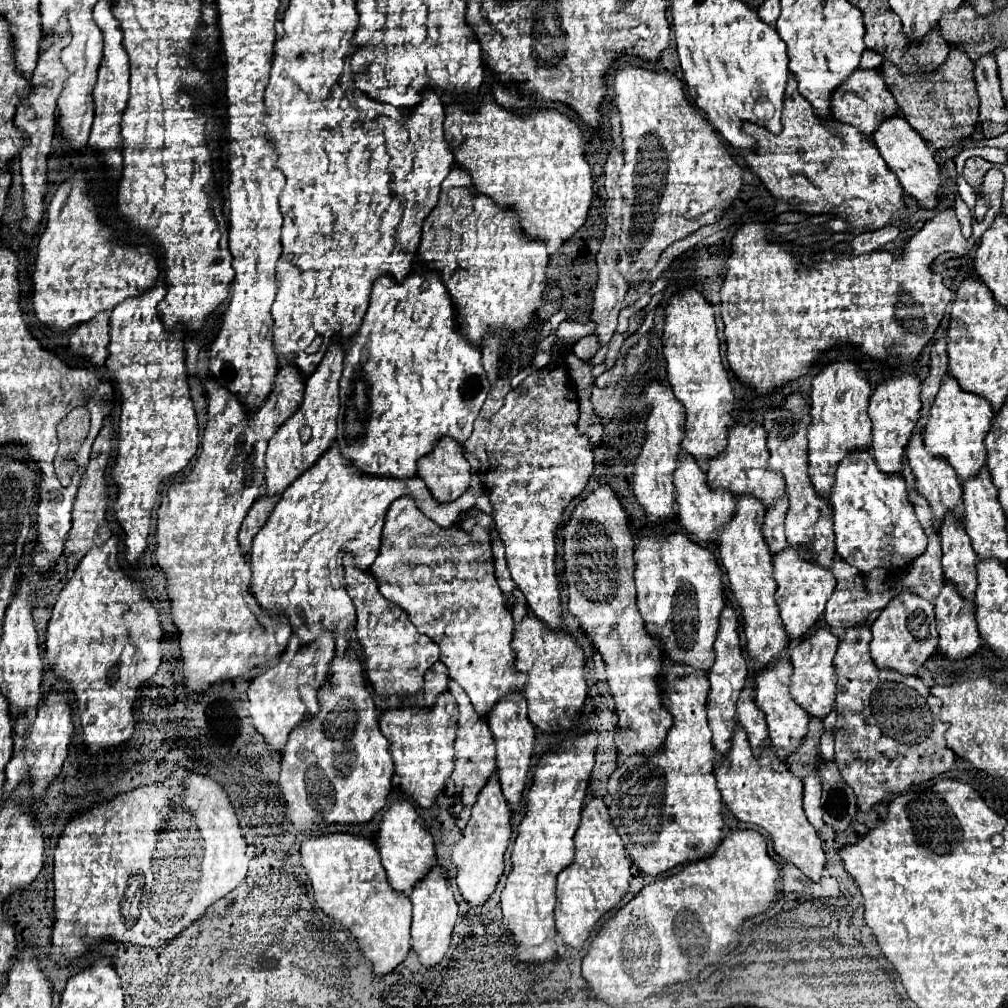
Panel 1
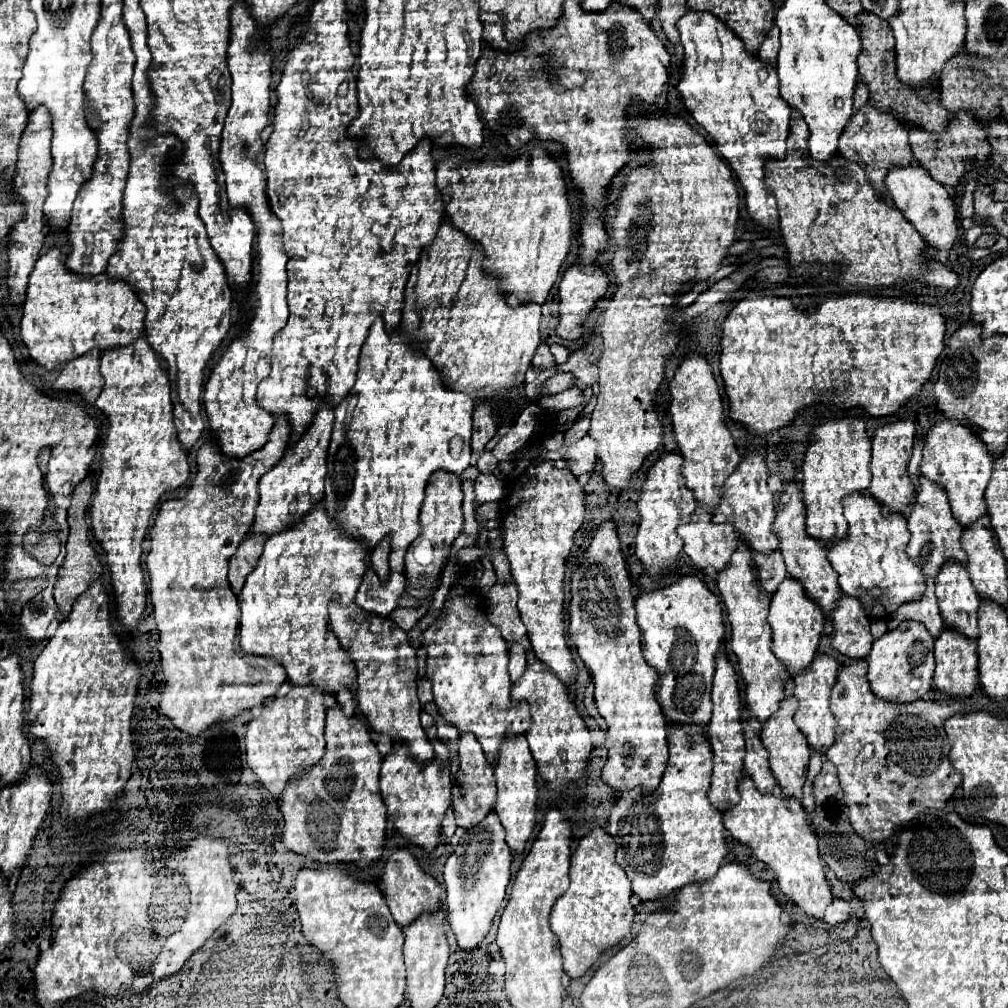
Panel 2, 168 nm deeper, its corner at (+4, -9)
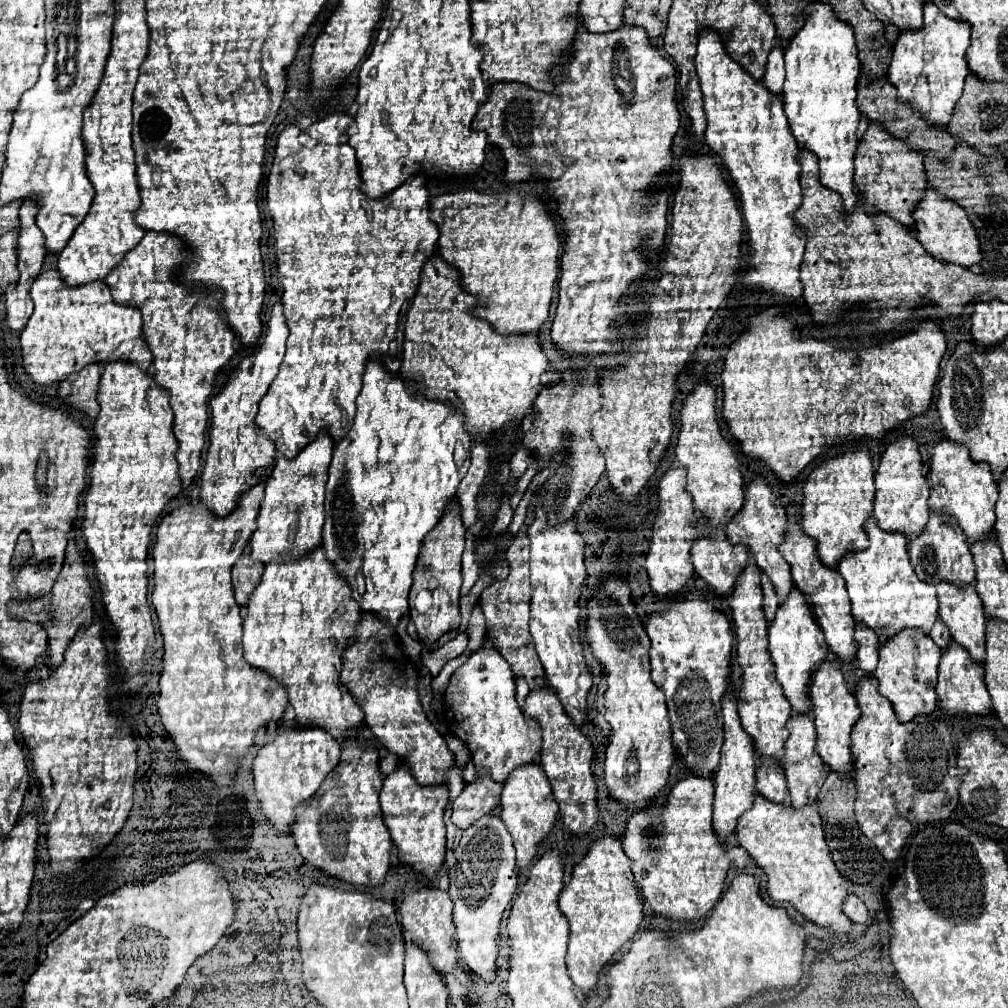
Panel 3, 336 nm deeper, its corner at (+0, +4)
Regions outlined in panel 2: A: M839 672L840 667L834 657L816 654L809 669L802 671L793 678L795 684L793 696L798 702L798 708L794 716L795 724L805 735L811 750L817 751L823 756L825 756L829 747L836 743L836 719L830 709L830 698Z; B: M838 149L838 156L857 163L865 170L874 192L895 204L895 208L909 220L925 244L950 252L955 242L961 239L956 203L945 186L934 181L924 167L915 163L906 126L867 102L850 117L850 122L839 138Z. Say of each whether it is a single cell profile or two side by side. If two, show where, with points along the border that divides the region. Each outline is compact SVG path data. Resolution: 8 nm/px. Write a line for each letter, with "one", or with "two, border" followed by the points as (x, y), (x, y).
A: one
B: two, border (915, 163), (905, 166), (893, 166), (886, 173), (884, 183), (889, 198)

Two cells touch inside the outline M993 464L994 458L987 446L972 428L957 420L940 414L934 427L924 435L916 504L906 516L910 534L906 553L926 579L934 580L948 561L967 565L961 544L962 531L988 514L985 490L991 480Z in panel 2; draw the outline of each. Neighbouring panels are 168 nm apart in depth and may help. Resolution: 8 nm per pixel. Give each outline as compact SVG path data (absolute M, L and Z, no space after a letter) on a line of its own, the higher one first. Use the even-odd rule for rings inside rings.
M938 416L938 421L924 435L920 476L936 483L947 493L953 518L961 528L973 525L983 515L988 514L985 490L993 472L994 458L982 444L977 434L968 425L957 420Z
M918 476L917 490L916 504L906 516L910 534L906 553L909 559L920 567L923 577L934 580L948 561L967 565L967 556L961 544L963 528L953 518L947 493L942 487L938 487L936 483L932 483L926 477Z

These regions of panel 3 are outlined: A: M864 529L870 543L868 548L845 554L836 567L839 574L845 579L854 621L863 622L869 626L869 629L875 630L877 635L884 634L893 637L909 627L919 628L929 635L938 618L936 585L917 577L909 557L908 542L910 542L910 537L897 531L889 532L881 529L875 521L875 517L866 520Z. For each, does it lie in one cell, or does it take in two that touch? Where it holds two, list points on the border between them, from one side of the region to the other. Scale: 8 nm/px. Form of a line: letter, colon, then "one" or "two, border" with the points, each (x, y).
A: one

